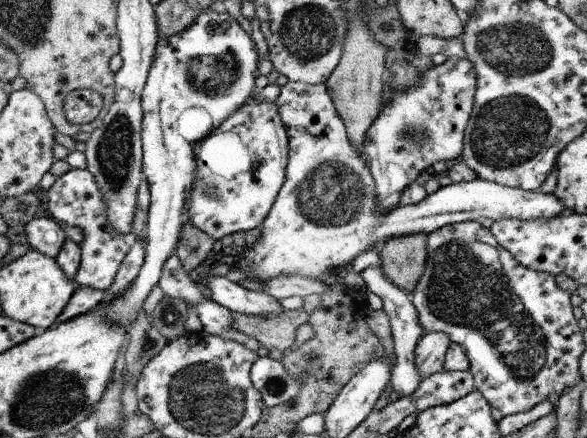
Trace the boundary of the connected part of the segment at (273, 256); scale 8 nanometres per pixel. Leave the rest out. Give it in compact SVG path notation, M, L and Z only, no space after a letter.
M287 82L280 87L275 99L281 120L286 127L289 139L289 158L286 177L268 215L264 218L259 240L249 248L244 247L237 253L238 259L231 267L258 282L274 280L279 275L300 276L320 280L333 272L343 272L345 266L360 253L371 248L382 246L392 238L402 236L432 233L444 225L459 221L477 221L480 217L493 219L516 218L521 220L550 219L558 214L568 212L554 194L511 188L476 178L471 182L457 182L442 186L433 194L427 195L417 204L398 204L386 213L377 210L377 195L366 158L348 139L347 129L340 117L327 85L307 84L304 82Z

